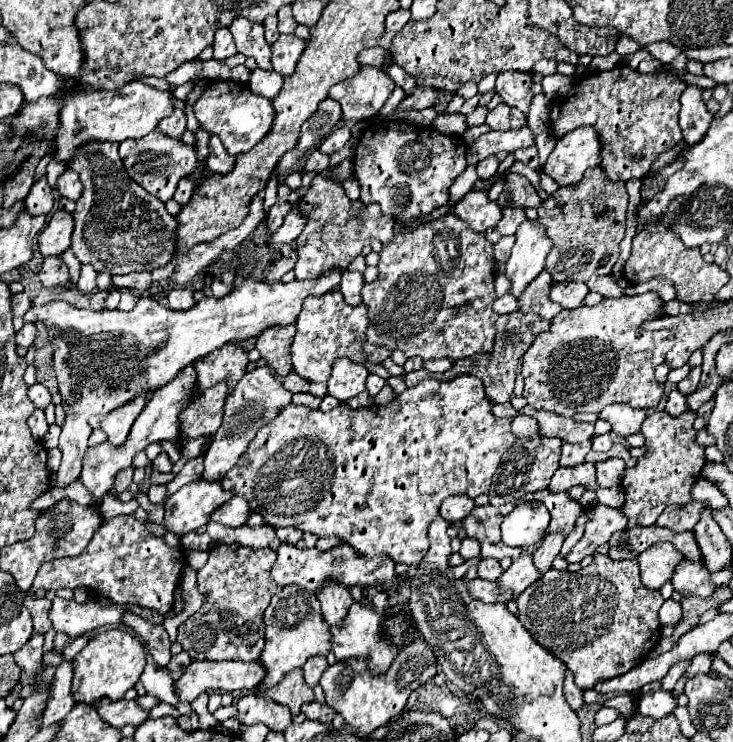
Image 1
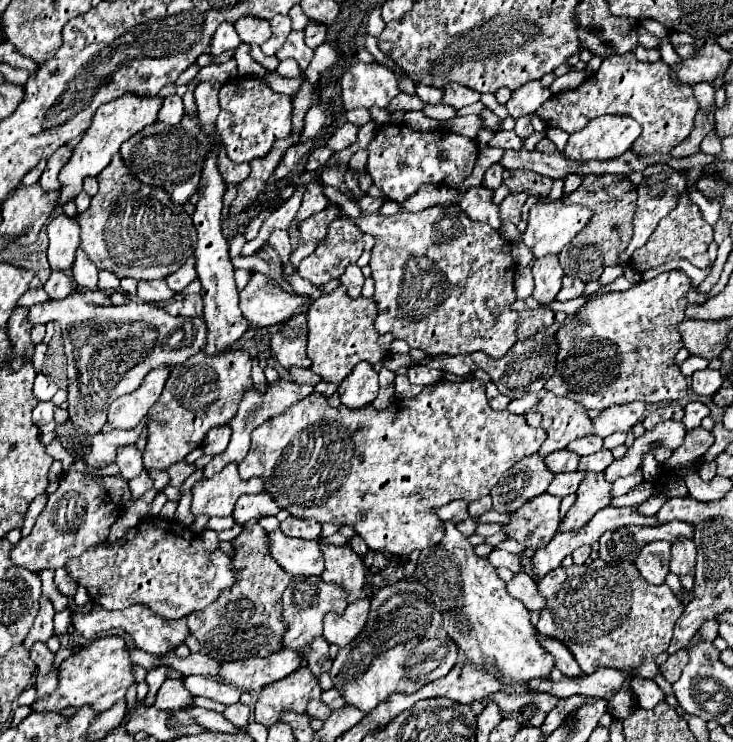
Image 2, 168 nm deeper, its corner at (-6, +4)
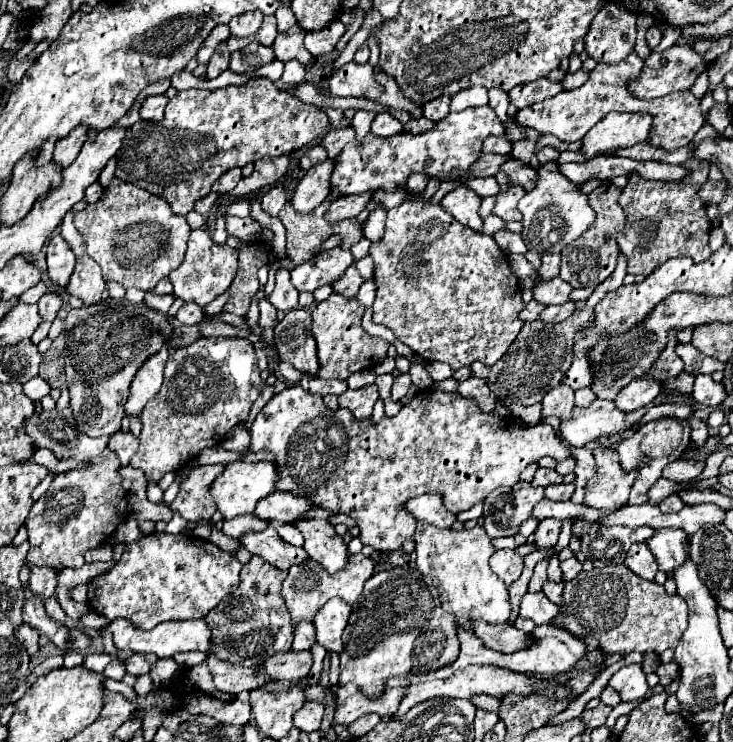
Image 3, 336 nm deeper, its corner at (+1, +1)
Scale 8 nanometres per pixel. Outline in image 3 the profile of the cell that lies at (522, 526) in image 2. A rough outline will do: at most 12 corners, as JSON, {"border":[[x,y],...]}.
{"border":[[556,518],[540,520],[534,544],[556,546],[562,522]]}

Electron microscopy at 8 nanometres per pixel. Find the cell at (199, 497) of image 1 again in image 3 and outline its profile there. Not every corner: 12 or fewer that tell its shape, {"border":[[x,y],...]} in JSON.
{"border":[[232,462],[210,486],[224,520],[274,492],[272,462]]}

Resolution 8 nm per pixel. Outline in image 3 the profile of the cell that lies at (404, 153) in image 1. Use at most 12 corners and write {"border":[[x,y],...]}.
{"border":[[490,106],[432,130],[366,134],[336,158],[340,194],[468,170],[504,124]]}

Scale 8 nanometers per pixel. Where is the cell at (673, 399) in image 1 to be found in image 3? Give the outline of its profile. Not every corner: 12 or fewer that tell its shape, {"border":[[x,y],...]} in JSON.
{"border":[[690,416],[690,436],[696,446],[704,444],[708,438],[706,422]]}

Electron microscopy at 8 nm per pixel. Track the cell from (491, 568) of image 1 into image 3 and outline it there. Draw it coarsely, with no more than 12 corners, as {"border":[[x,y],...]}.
{"border":[[496,550],[490,568],[506,584],[522,574],[522,556]]}

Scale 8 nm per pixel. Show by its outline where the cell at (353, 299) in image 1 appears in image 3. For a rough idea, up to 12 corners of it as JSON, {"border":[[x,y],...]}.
{"border":[[354,266],[332,284],[334,292],[354,296],[364,278]]}

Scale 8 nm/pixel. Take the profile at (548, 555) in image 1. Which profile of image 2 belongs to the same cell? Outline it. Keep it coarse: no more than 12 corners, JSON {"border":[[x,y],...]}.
{"border":[[587,473],[561,531],[577,531],[611,503],[603,473]]}

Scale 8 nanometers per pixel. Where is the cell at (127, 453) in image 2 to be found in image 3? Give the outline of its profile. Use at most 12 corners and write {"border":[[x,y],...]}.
{"border":[[132,432],[110,436],[108,448],[116,452],[122,466],[128,466],[138,450]]}

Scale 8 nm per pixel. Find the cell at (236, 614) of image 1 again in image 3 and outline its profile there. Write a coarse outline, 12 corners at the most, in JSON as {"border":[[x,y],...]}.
{"border":[[260,556],[210,614],[210,654],[258,666],[292,648],[286,572]]}

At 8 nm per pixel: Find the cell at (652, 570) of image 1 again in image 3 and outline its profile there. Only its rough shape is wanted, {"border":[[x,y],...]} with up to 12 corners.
{"border":[[646,542],[630,546],[624,564],[654,580],[658,562]]}

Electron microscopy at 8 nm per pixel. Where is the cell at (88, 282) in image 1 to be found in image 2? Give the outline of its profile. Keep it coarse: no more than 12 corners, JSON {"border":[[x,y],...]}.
{"border":[[109,271],[99,273],[99,291],[117,291],[121,279]]}

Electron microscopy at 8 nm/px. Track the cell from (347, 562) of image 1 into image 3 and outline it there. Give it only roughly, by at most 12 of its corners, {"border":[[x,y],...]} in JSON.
{"border":[[274,526],[240,544],[278,570],[306,562],[304,548],[286,544]]}

